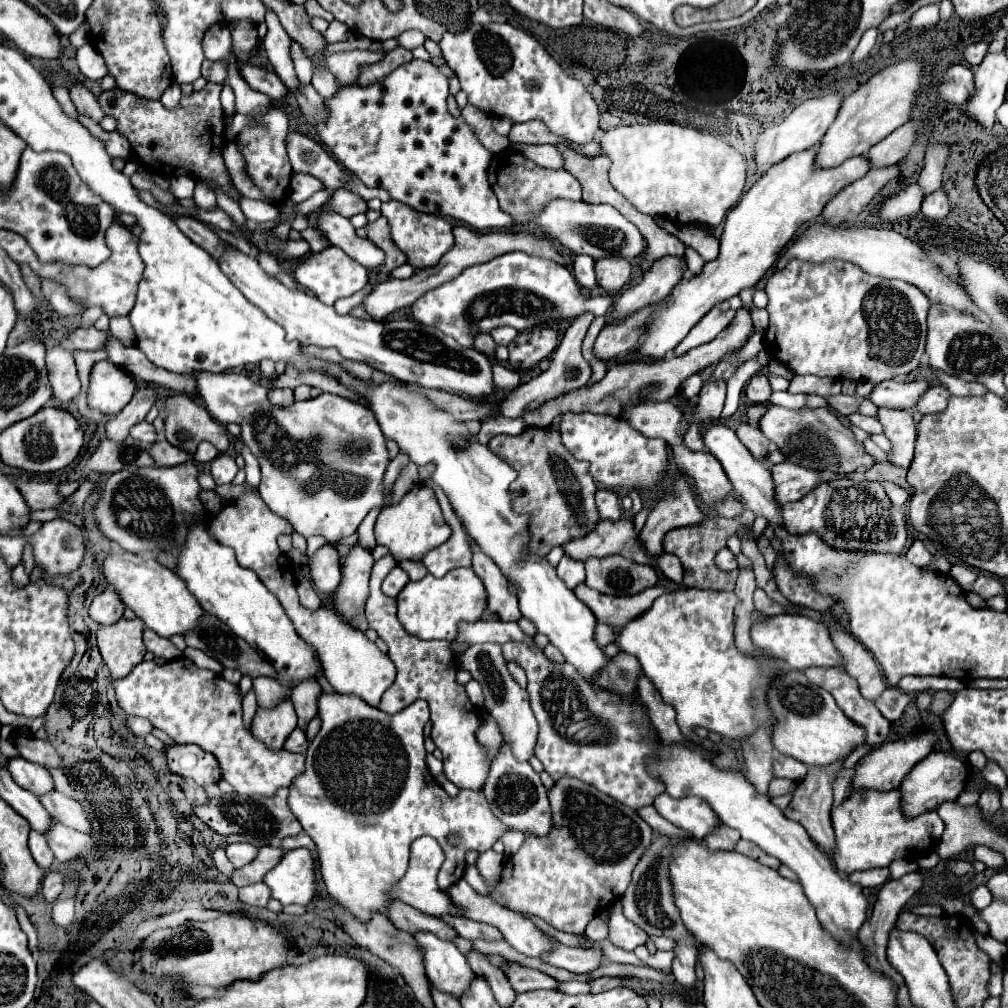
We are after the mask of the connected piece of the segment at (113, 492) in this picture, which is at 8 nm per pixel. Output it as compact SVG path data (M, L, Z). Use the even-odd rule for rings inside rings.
M187 460L187 464L177 464L169 468L157 468L157 466L141 466L141 468L129 468L115 472L107 478L107 488L103 490L93 514L95 514L95 524L101 530L105 538L115 542L127 552L177 552L183 548L187 534L189 534L189 522L185 520L187 516L199 518L207 516L201 498L199 498L199 482L197 482L199 468L193 464L193 460Z

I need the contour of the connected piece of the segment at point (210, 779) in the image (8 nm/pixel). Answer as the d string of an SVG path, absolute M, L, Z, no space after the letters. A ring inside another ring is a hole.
M169 744L165 748L167 764L173 774L195 780L199 786L213 784L221 778L219 764L213 754L193 744Z

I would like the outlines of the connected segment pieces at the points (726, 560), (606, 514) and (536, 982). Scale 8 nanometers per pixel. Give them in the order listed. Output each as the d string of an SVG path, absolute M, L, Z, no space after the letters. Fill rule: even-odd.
M723 548L719 550L719 554L715 556L715 564L721 568L721 570L735 570L737 568L737 558L733 556L733 552L729 548Z
M597 490L595 494L597 508L601 518L605 520L619 520L621 518L621 506L619 506L619 496L611 490Z
M505 962L503 972L507 976L507 980L511 982L515 992L529 992L529 990L555 990L559 986L559 982L539 970L533 968L525 968L517 962Z

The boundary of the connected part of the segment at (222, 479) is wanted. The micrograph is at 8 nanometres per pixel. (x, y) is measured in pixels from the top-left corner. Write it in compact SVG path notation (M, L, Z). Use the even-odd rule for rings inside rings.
M219 454L213 462L211 462L211 476L215 480L215 484L231 484L231 480L237 474L237 464L235 458L231 458L229 454Z

